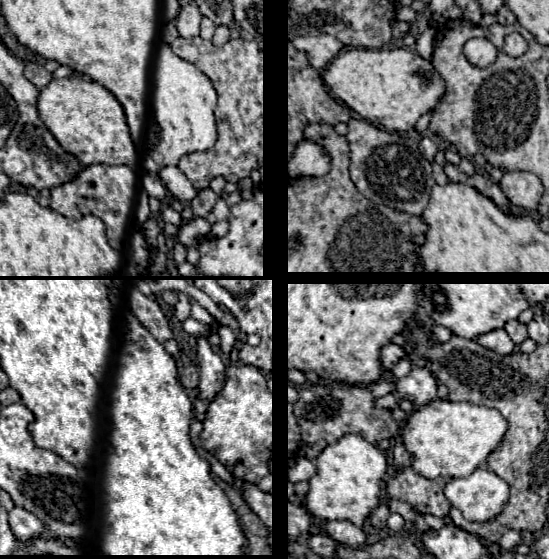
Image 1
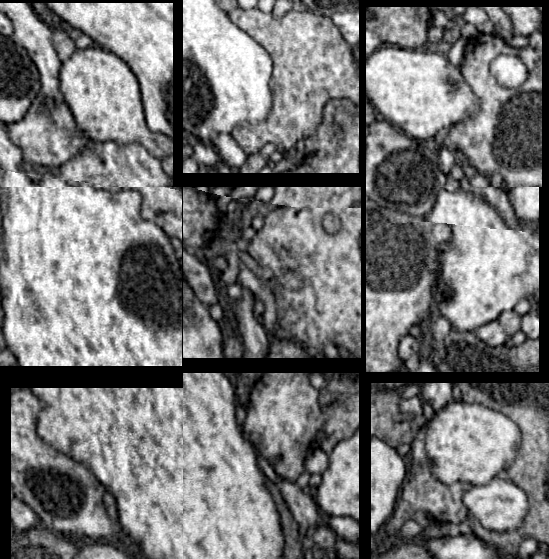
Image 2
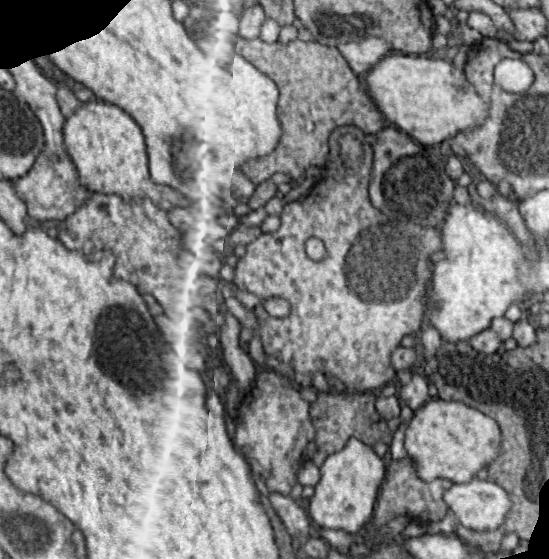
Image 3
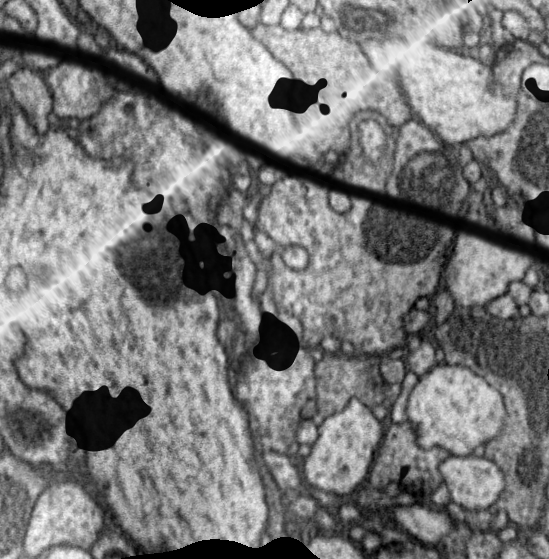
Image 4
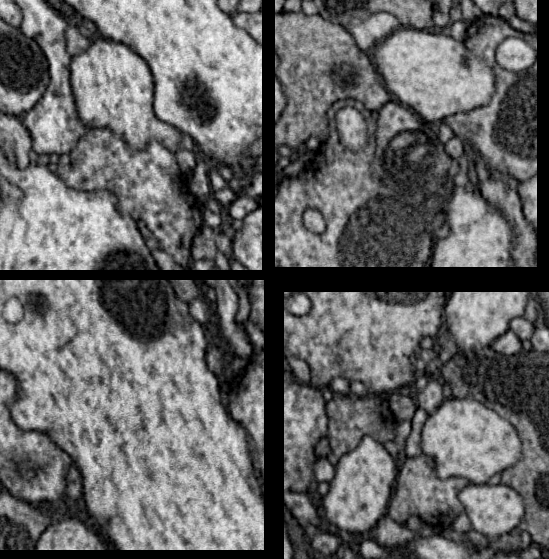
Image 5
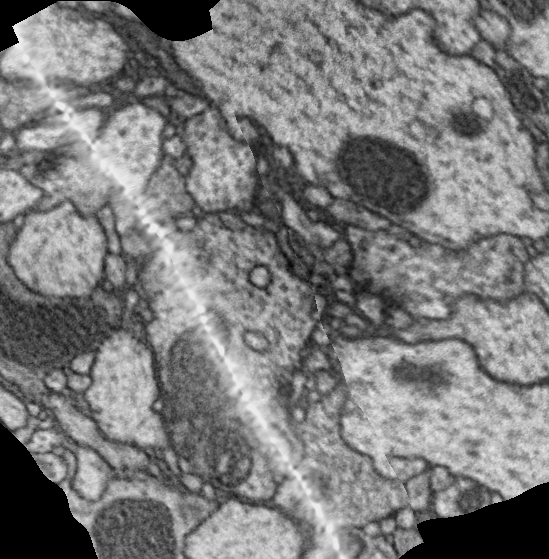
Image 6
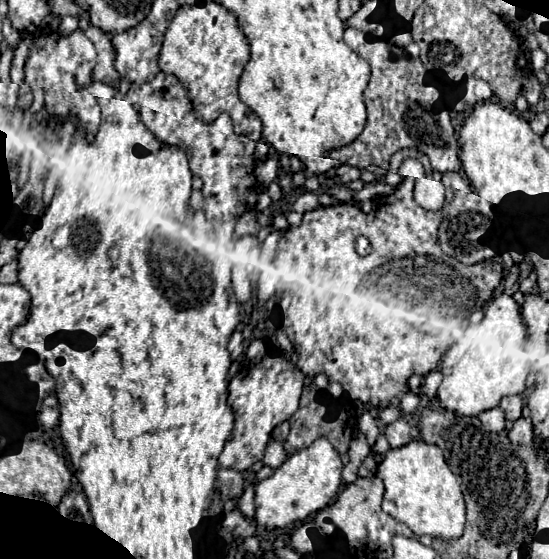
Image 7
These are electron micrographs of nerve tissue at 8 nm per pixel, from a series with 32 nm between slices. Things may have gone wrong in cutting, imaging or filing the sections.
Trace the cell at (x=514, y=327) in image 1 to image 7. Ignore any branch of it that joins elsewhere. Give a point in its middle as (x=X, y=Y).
(x=512, y=407)

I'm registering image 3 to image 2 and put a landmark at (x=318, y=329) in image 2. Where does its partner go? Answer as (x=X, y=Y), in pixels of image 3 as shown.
(x=304, y=356)

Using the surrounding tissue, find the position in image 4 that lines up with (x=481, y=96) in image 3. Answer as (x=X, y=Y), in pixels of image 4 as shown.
(x=506, y=100)

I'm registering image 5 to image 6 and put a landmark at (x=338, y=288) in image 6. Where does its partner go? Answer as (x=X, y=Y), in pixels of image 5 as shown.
(x=215, y=215)

